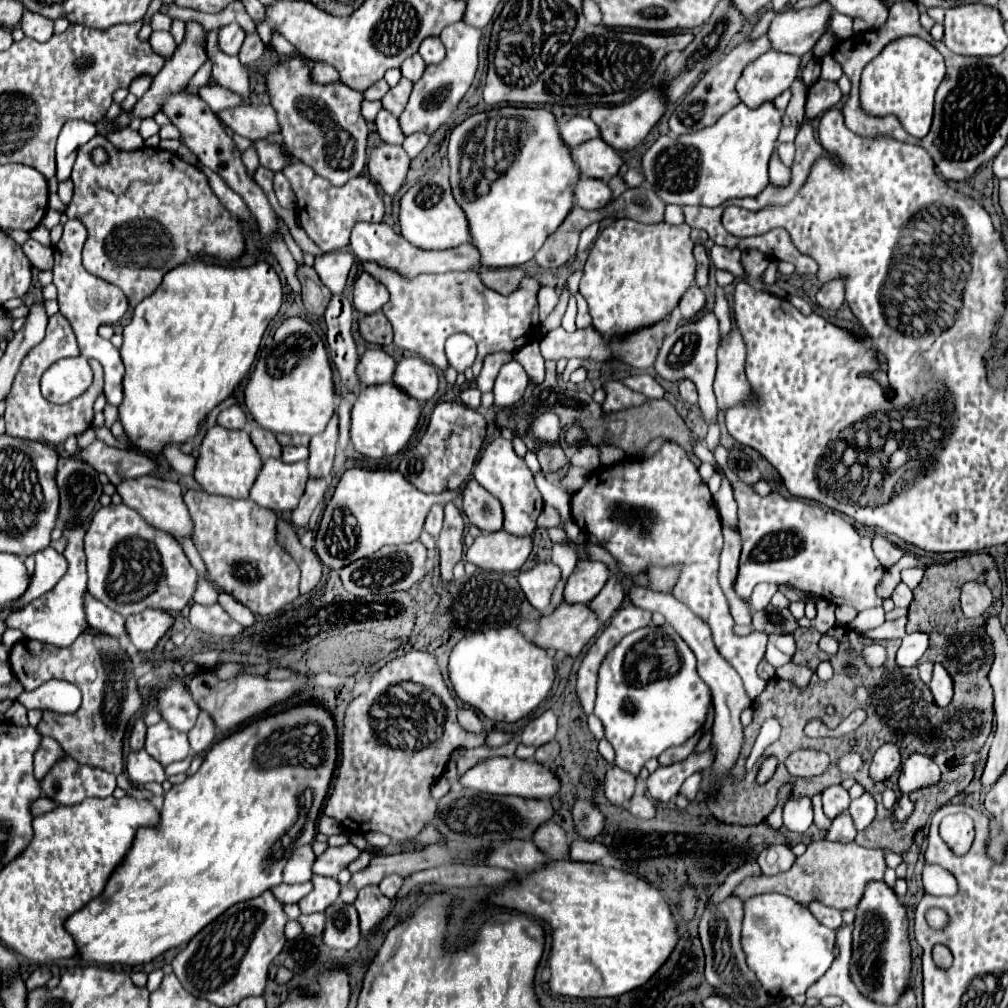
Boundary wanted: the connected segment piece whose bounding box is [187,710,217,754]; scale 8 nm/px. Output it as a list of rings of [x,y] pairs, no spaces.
[[[201,710],[197,724],[193,726],[193,730],[187,736],[189,736],[189,746],[193,754],[203,754],[215,742],[217,732],[213,728],[213,720],[209,720],[209,714],[205,710]]]

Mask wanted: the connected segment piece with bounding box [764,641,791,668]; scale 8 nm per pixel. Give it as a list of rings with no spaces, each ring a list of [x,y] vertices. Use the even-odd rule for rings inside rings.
[[[769,641],[767,644],[766,652],[765,652],[765,660],[773,666],[773,668],[781,668],[783,664],[787,664],[791,658],[789,656],[785,656],[783,652],[779,652],[773,641]]]

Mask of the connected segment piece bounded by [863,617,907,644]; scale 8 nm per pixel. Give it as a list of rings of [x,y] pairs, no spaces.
[[[902,617],[887,622],[887,624],[883,624],[879,630],[875,628],[875,632],[865,632],[863,636],[867,636],[867,638],[875,638],[875,640],[881,640],[881,638],[899,637],[902,640],[901,644],[903,644],[903,638],[907,636],[905,631],[906,623],[907,617]]]

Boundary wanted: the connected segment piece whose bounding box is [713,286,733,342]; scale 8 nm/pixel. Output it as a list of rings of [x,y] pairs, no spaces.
[[[721,286],[717,288],[717,302],[715,302],[715,310],[713,312],[715,312],[717,320],[719,320],[719,342],[721,342],[733,328],[733,318],[731,318],[729,304],[725,300],[725,294],[723,294]]]

